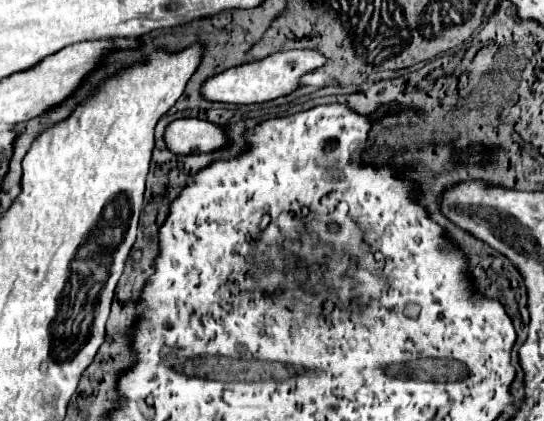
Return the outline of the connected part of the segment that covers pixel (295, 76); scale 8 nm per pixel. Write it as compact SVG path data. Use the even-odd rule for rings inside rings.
M287 50L271 54L263 60L239 64L207 78L201 84L201 96L209 102L233 102L233 104L253 104L253 102L269 102L283 94L289 94L297 86L301 86L301 76L323 66L325 58L315 50Z

